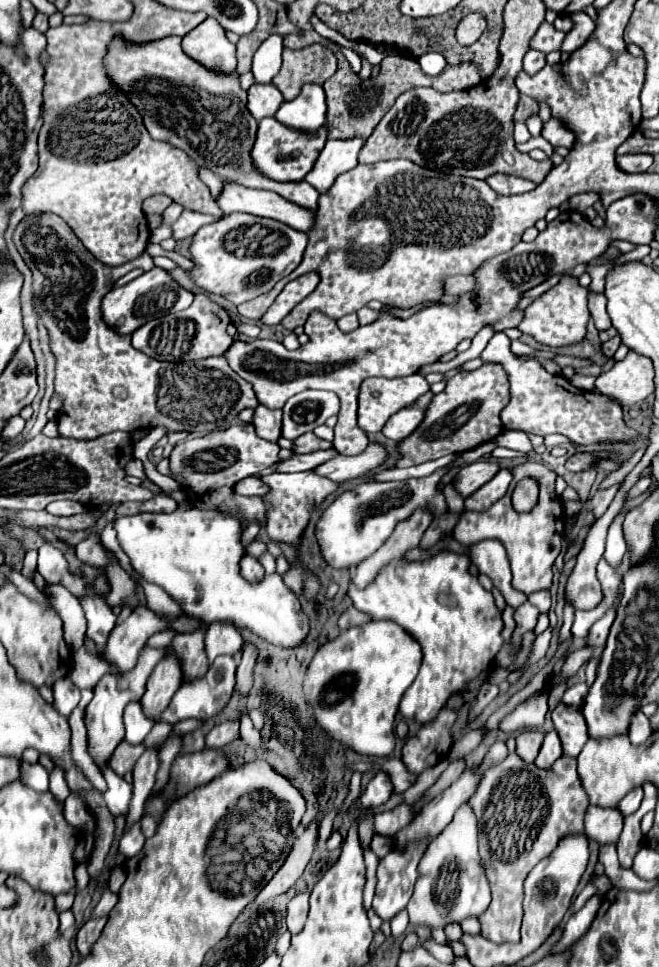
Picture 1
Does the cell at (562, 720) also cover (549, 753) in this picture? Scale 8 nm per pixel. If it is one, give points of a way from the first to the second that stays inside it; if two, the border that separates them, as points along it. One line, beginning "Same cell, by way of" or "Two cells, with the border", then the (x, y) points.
Two cells, with the border (555, 729), (557, 731), (557, 734), (559, 735), (562, 744), (562, 755)

